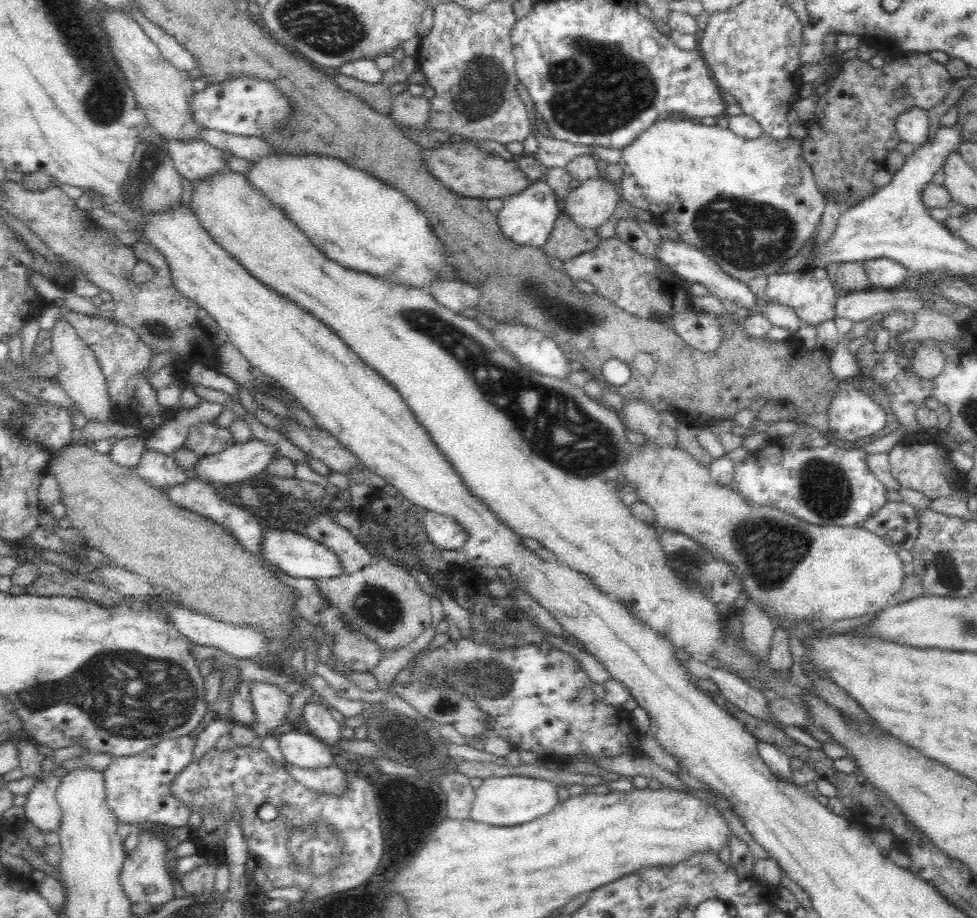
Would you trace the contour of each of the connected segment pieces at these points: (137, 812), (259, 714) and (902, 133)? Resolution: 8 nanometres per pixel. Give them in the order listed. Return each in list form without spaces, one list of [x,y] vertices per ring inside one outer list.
[[[189,735],[162,740],[134,756],[112,757],[103,774],[106,802],[118,822],[154,822],[168,828],[188,825],[191,812],[176,795],[172,795],[172,780],[192,762],[196,739]]]
[[[252,682],[250,698],[255,713],[256,725],[251,728],[258,738],[272,734],[286,725],[290,712],[290,697],[275,684],[269,682]]]
[[[912,108],[896,117],[896,133],[903,142],[922,147],[929,140],[928,109]]]

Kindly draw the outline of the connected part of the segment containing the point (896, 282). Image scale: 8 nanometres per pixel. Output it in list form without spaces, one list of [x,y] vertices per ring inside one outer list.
[[[889,258],[870,259],[863,262],[873,288],[894,289],[906,287],[907,268]]]

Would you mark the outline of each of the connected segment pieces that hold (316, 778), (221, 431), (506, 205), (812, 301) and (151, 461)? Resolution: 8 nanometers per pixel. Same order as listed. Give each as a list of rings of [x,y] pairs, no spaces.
[[[285,762],[282,766],[296,781],[320,794],[344,796],[346,792],[349,792],[349,781],[346,780],[346,773],[338,768],[336,764],[324,766],[324,768],[316,768],[316,770],[298,768],[288,762]]]
[[[214,421],[197,422],[189,428],[183,448],[200,457],[218,454],[236,444],[229,427],[221,428]]]
[[[546,180],[534,181],[522,192],[503,197],[502,200],[503,208],[497,213],[497,221],[504,237],[516,244],[542,248],[550,238],[558,216],[563,213]]]
[[[827,268],[798,270],[792,273],[776,273],[767,276],[766,298],[774,303],[792,306],[802,320],[803,325],[818,326],[820,322],[836,317],[834,304],[839,297],[839,291],[833,281],[833,276]]]
[[[146,449],[134,470],[150,486],[161,490],[168,490],[189,480],[184,468],[176,463],[174,454],[162,454],[157,450]]]

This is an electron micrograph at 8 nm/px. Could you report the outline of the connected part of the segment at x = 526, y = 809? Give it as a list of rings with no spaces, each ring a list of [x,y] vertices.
[[[522,775],[492,776],[483,779],[483,783],[475,788],[475,799],[471,806],[471,819],[476,822],[486,822],[492,826],[518,826],[530,820],[550,813],[559,804],[557,785],[545,779],[532,778]]]

